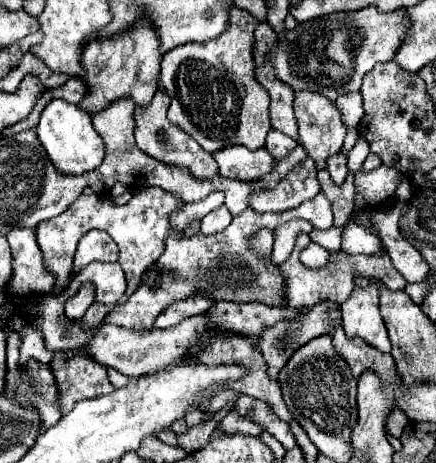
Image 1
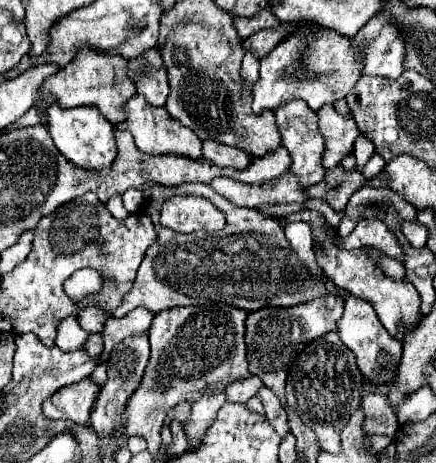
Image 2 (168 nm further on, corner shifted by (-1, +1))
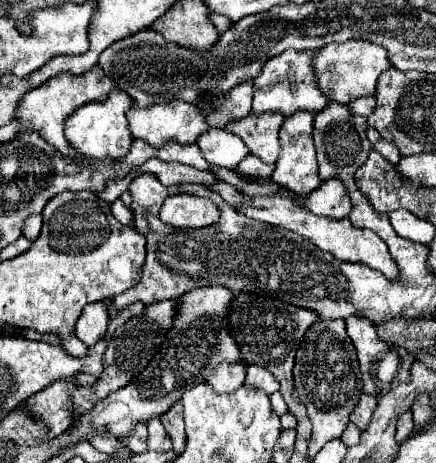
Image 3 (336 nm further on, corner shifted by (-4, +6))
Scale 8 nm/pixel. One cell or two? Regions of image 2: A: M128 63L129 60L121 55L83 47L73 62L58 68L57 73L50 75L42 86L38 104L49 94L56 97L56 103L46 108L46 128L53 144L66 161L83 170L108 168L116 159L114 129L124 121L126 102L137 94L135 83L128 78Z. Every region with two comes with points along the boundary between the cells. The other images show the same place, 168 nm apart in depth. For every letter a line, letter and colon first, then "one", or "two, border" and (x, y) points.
A: two, border (55, 103), (63, 107), (94, 106), (103, 117), (116, 127)

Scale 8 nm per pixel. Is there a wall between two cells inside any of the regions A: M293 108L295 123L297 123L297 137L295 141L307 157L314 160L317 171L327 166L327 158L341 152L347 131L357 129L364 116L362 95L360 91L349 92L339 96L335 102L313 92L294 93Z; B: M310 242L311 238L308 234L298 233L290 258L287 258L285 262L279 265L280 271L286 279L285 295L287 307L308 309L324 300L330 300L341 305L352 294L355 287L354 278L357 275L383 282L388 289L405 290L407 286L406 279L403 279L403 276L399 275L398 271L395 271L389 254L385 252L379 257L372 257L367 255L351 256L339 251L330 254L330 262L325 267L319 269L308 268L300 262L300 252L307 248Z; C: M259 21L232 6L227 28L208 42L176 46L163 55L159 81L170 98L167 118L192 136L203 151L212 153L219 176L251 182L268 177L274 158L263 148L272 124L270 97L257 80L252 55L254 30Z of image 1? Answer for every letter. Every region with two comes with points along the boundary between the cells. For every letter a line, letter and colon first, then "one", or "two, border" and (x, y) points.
A: two, border (333, 103), (332, 105), (347, 130)
B: one
C: two, border (262, 147), (250, 149), (239, 144), (227, 145), (212, 153)

